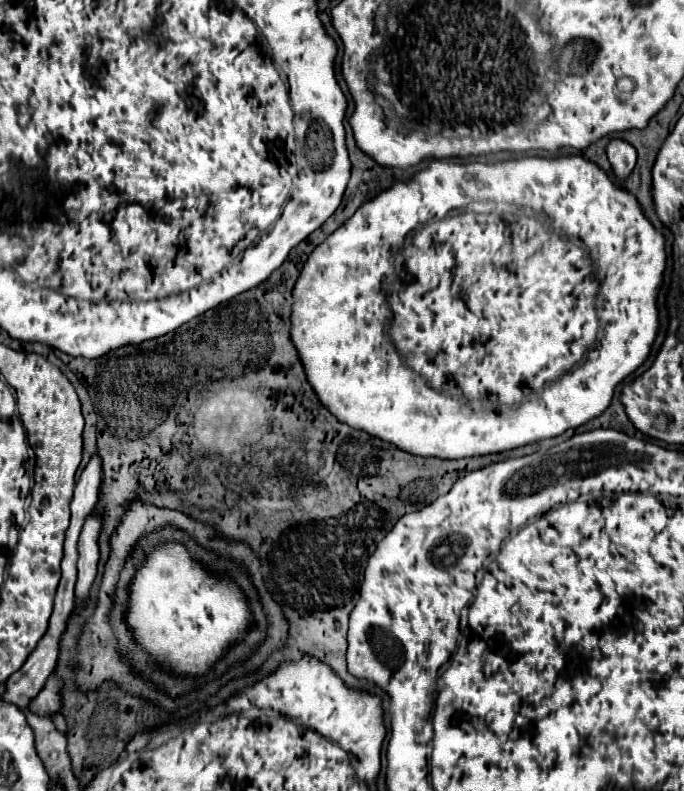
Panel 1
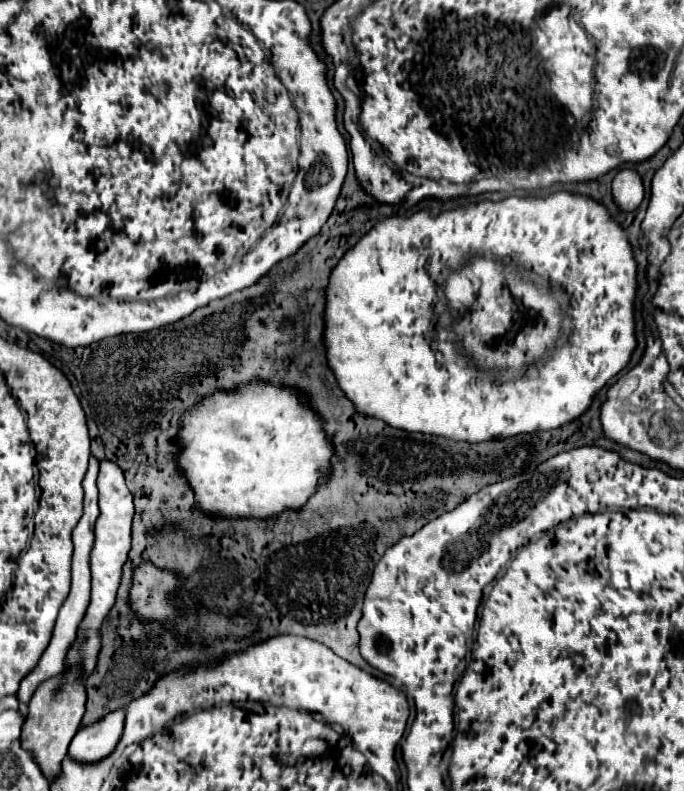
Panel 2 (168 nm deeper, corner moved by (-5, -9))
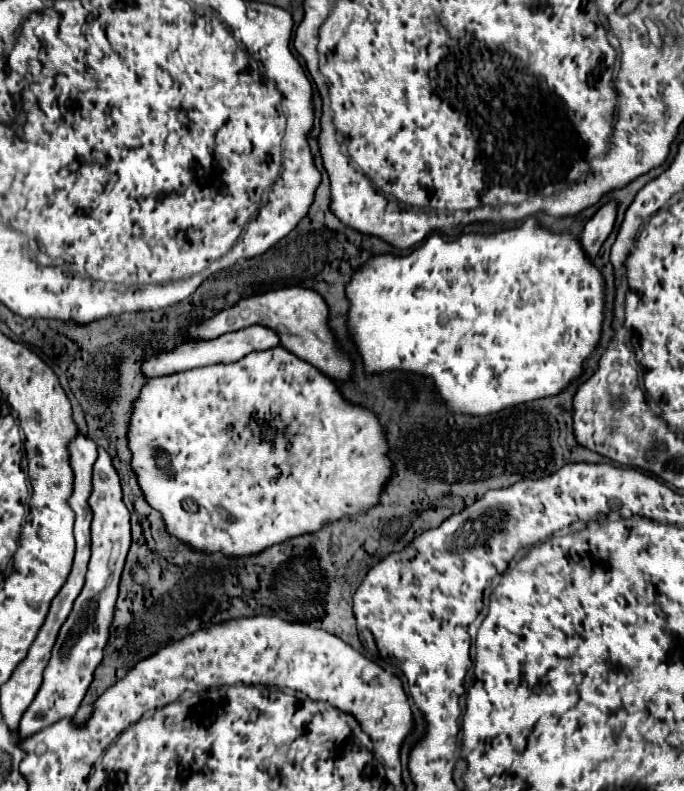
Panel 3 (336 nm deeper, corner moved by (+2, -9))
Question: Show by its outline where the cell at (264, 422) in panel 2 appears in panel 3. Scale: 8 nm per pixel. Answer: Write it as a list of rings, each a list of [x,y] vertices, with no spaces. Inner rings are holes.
[[[282,345],[248,353],[246,357],[242,357],[234,363],[214,363],[214,365],[206,365],[206,367],[198,367],[198,369],[182,371],[182,373],[174,373],[174,375],[150,377],[148,383],[140,389],[138,399],[132,403],[132,415],[130,415],[130,423],[128,423],[128,449],[132,453],[130,467],[136,475],[136,481],[142,489],[142,493],[144,493],[144,499],[152,509],[156,509],[162,515],[166,531],[170,535],[174,535],[176,539],[180,539],[184,545],[188,545],[192,551],[202,551],[208,555],[222,553],[224,557],[258,555],[272,545],[286,543],[286,541],[306,535],[306,533],[316,533],[322,527],[326,527],[338,519],[352,519],[358,513],[370,511],[372,507],[376,507],[380,503],[380,495],[386,489],[386,485],[392,477],[392,471],[394,471],[394,463],[388,457],[388,433],[384,431],[380,417],[376,413],[372,413],[370,409],[364,409],[362,405],[348,401],[330,377],[326,377],[322,371],[318,371],[314,365],[302,361],[294,353],[286,351]],[[270,415],[278,415],[282,419],[282,423],[288,425],[288,431],[292,433],[290,443],[286,443],[284,439],[270,443],[270,439],[252,435],[254,425],[250,425],[248,419],[254,417],[262,423],[268,423]],[[184,499],[194,499],[198,503],[198,511],[194,511],[194,513],[186,511],[182,507]]]

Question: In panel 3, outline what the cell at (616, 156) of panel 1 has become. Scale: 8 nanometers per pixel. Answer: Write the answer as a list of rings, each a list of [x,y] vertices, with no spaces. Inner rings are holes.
[[[610,201],[606,205],[602,205],[598,209],[598,213],[584,225],[582,233],[580,233],[580,245],[584,249],[584,253],[588,255],[588,259],[594,259],[602,247],[602,243],[606,241],[606,237],[610,235],[612,227],[614,227],[614,219],[616,219],[616,203]]]

